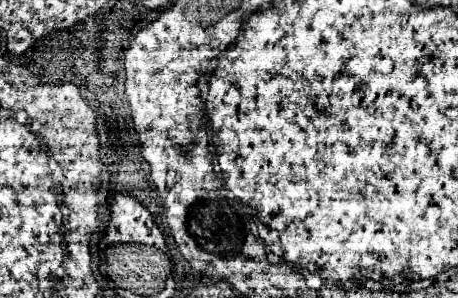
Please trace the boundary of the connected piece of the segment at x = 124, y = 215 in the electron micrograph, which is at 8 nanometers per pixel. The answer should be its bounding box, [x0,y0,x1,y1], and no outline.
[108,196,168,250]

